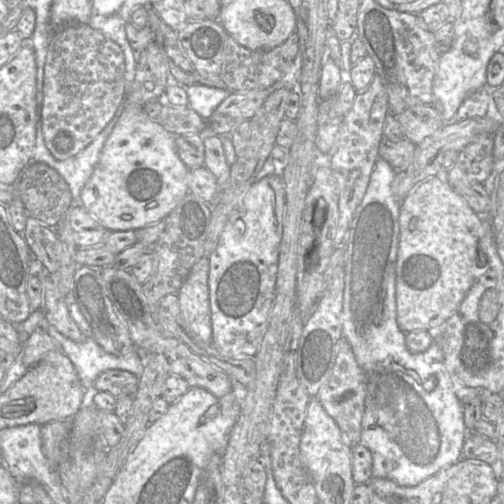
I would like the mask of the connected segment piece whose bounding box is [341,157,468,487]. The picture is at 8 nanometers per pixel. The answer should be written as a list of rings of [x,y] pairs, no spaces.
[[[378,157],[372,170],[365,195],[356,208],[349,229],[347,231],[345,251],[345,277],[343,290],[343,308],[341,312],[342,336],[350,344],[358,365],[365,375],[366,398],[365,411],[362,419],[362,431],[359,444],[368,448],[372,454],[372,477],[389,479],[402,487],[415,487],[425,479],[437,474],[441,470],[457,462],[462,455],[464,440],[467,436],[467,429],[463,421],[462,403],[453,391],[451,379],[444,364],[444,354],[436,342],[422,353],[412,354],[406,347],[405,333],[403,333],[396,319],[396,261],[400,237],[399,214],[401,201],[398,200],[392,191],[392,182],[396,170],[383,158]]]

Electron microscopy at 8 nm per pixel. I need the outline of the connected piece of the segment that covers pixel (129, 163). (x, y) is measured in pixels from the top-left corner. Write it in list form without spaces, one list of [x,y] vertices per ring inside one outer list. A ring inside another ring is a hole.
[[[127,102],[107,138],[79,202],[109,231],[138,230],[165,219],[189,192],[190,169],[179,158],[175,135],[151,120],[141,106]]]

